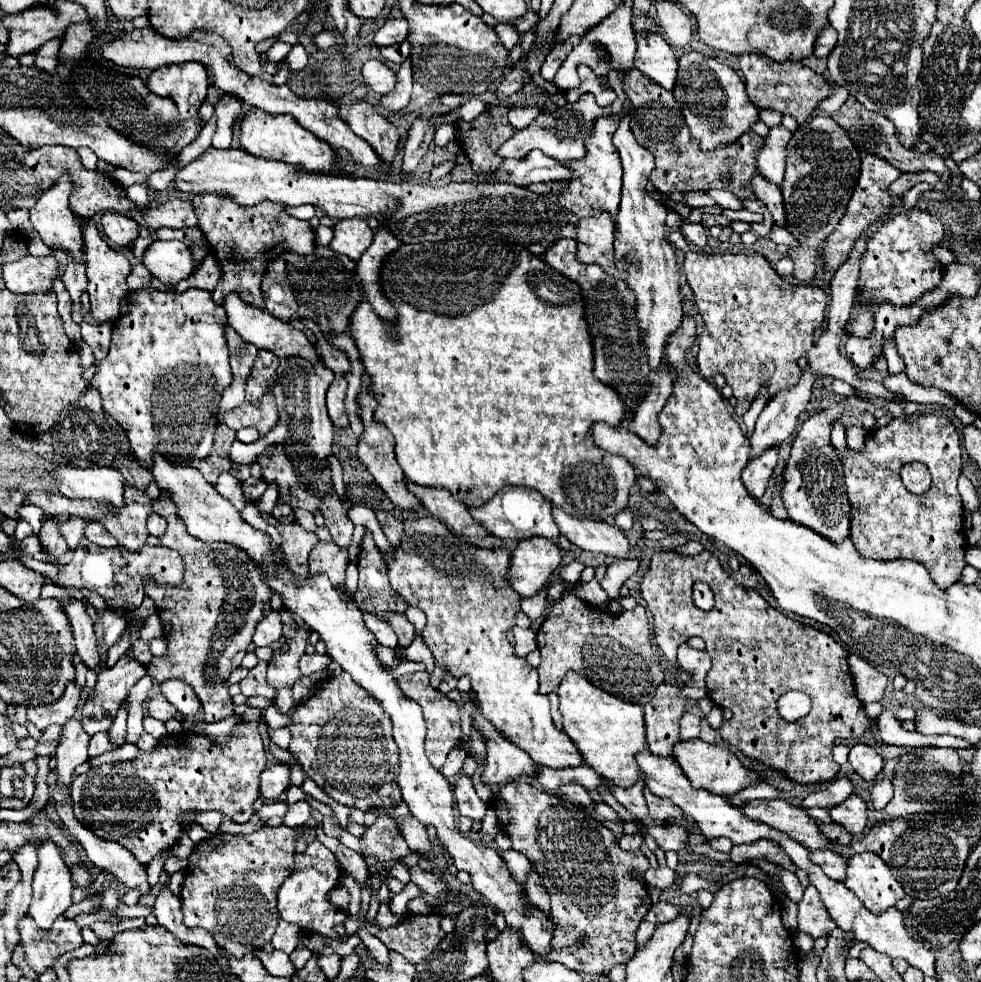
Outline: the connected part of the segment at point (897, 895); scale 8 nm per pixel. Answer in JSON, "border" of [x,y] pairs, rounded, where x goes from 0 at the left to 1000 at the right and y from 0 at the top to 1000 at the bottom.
{"border":[[[879,868],[864,874],[860,900],[891,931],[905,927],[922,912],[917,898],[909,892],[903,878],[889,868]]]}

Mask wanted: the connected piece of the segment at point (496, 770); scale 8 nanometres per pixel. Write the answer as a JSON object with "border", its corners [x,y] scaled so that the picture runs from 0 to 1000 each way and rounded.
{"border":[[[489,727],[481,731],[483,739],[495,752],[495,780],[491,784],[491,796],[495,798],[516,798],[530,790],[546,790],[548,778],[534,766],[528,764],[522,756],[512,752],[508,743]]]}

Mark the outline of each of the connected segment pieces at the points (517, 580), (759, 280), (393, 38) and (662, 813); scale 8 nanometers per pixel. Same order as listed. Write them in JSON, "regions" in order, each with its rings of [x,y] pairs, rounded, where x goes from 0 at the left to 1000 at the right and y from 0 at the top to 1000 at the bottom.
{"regions":[[[[548,546],[536,548],[522,562],[516,589],[520,589],[520,597],[524,597],[530,607],[544,607],[559,595],[561,585],[571,576],[571,572],[571,558],[561,550]]],[[[693,235],[682,239],[682,246],[698,259],[696,276],[699,277],[712,318],[718,326],[709,363],[713,380],[720,386],[730,381],[736,381],[740,385],[742,393],[748,397],[748,405],[752,407],[748,413],[748,420],[752,424],[758,424],[762,420],[777,391],[785,393],[785,401],[805,395],[805,385],[815,385],[820,379],[813,373],[813,367],[820,365],[830,352],[830,336],[838,332],[844,314],[844,299],[834,291],[809,291],[799,287],[785,271],[785,267],[775,259],[740,257],[720,261],[718,257],[703,257],[701,246]]],[[[412,18],[393,20],[393,24],[381,35],[383,47],[400,47],[410,43],[416,37],[416,22]]],[[[656,804],[656,811],[659,811],[661,823],[663,823],[663,831],[667,835],[681,835],[681,833],[693,833],[695,831],[695,825],[691,821],[687,821],[683,815],[671,813],[663,804]]]]}

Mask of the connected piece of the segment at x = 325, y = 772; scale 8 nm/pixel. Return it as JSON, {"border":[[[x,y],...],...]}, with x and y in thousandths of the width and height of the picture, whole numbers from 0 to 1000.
{"border":[[[353,684],[334,690],[326,699],[326,703],[314,711],[314,715],[304,719],[294,741],[298,745],[298,756],[294,764],[304,772],[310,786],[324,798],[324,802],[328,802],[338,815],[369,827],[377,827],[377,825],[396,827],[398,821],[406,821],[406,817],[410,815],[404,798],[406,760],[400,752],[398,729]]]}

